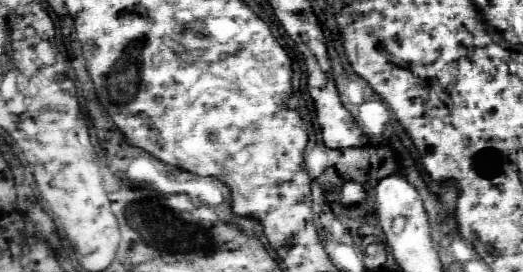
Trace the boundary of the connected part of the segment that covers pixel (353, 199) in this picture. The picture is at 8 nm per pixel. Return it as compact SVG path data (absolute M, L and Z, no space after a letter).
M347 181L340 191L340 202L344 206L354 207L359 205L366 198L363 186L354 181Z

